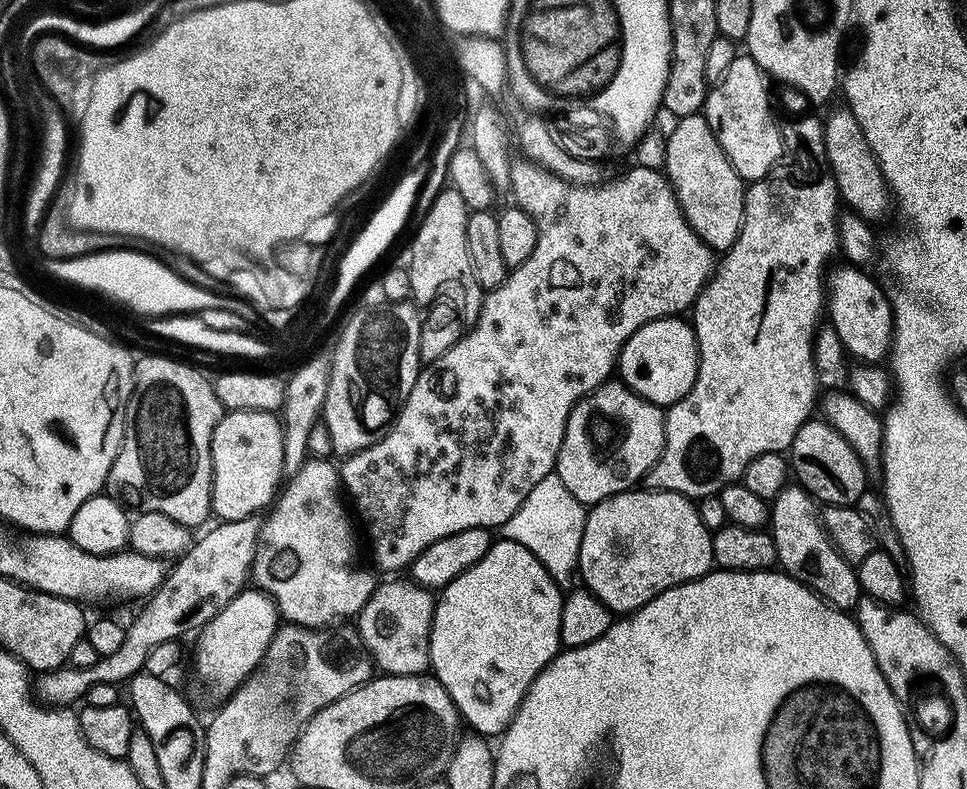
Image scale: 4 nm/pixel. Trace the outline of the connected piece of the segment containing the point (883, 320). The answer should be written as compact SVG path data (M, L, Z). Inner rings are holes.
M841 264L842 266L833 267L826 276L825 281L825 301L826 314L839 338L843 342L845 351L861 363L881 363L889 355L892 345L893 334L893 312L891 299L885 292L866 274L861 267L851 264Z

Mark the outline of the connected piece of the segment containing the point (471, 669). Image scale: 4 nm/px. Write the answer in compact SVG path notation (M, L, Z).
M503 538L493 539L490 550L439 593L428 647L430 672L448 691L463 723L467 727L469 724L473 733L485 738L503 734L534 678L538 678L541 670L561 651L564 598L561 585L548 573L546 566L526 550L526 546L518 546L518 542Z

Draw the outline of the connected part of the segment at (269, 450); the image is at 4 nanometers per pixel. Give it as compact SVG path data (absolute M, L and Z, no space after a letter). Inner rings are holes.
M225 411L214 430L212 455L212 511L217 521L241 520L263 513L282 488L281 421L271 412Z

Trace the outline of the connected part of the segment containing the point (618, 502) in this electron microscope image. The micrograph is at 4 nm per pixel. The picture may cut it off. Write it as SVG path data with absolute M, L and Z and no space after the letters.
M629 490L591 505L582 530L578 576L614 614L631 614L658 594L713 571L712 533L702 522L699 507L680 492Z

